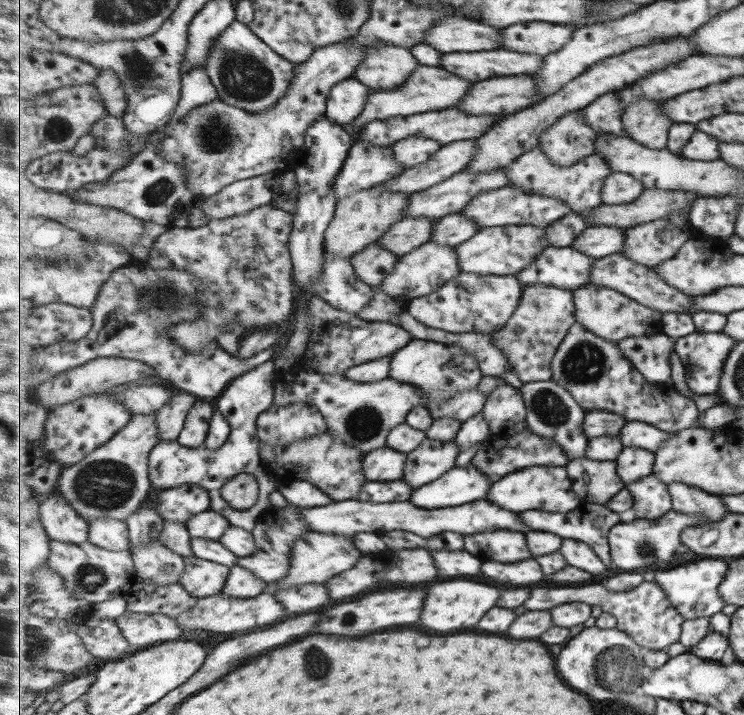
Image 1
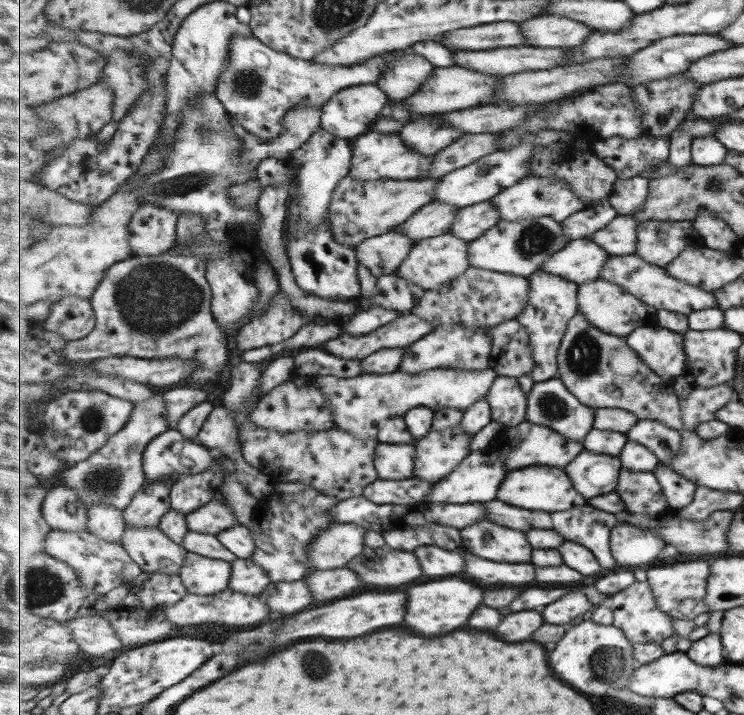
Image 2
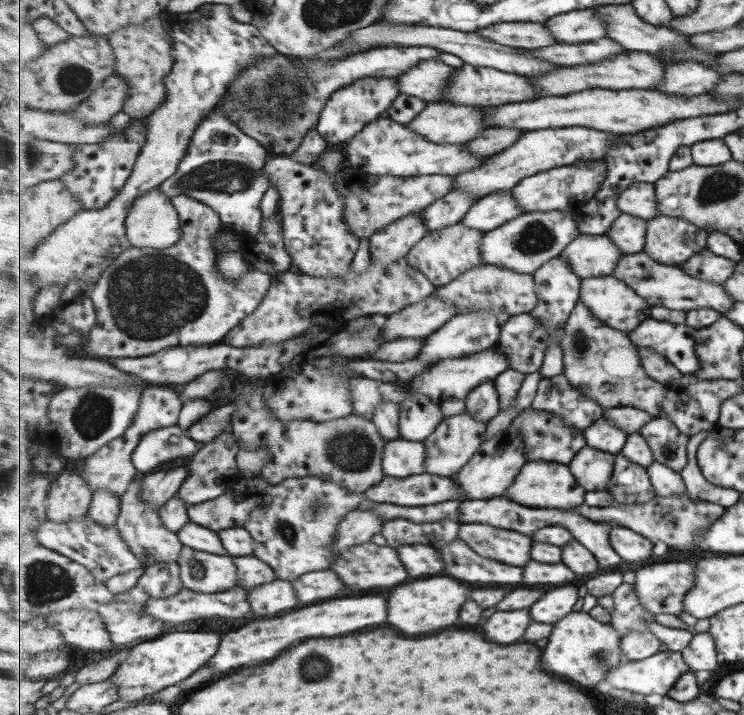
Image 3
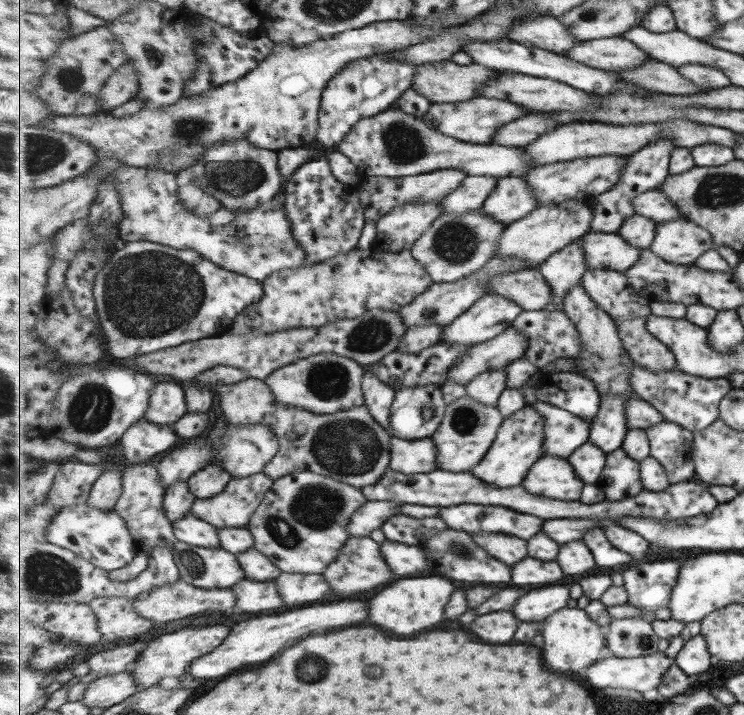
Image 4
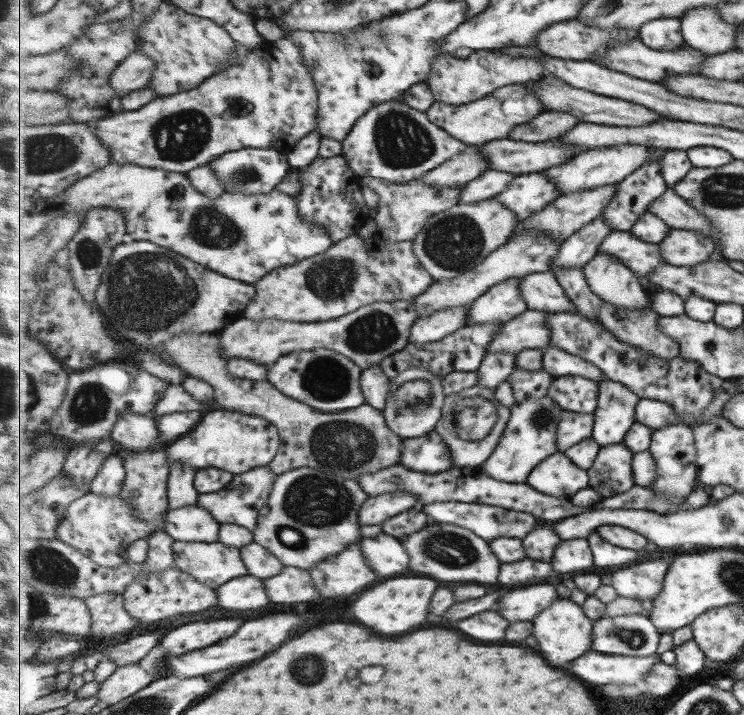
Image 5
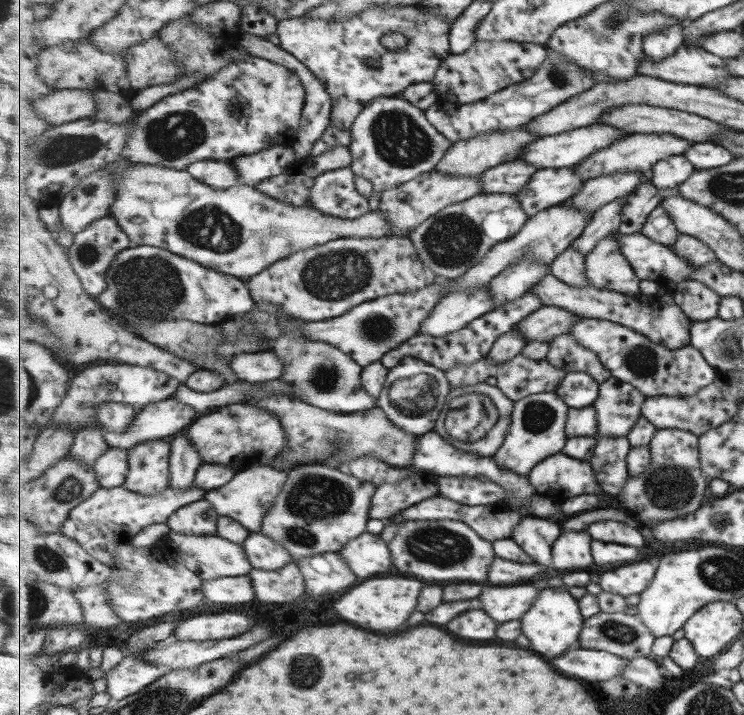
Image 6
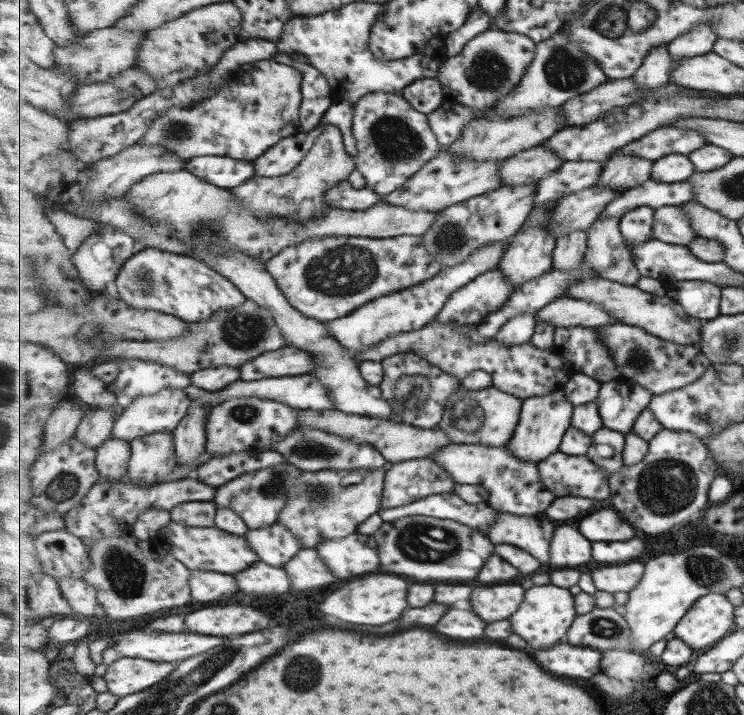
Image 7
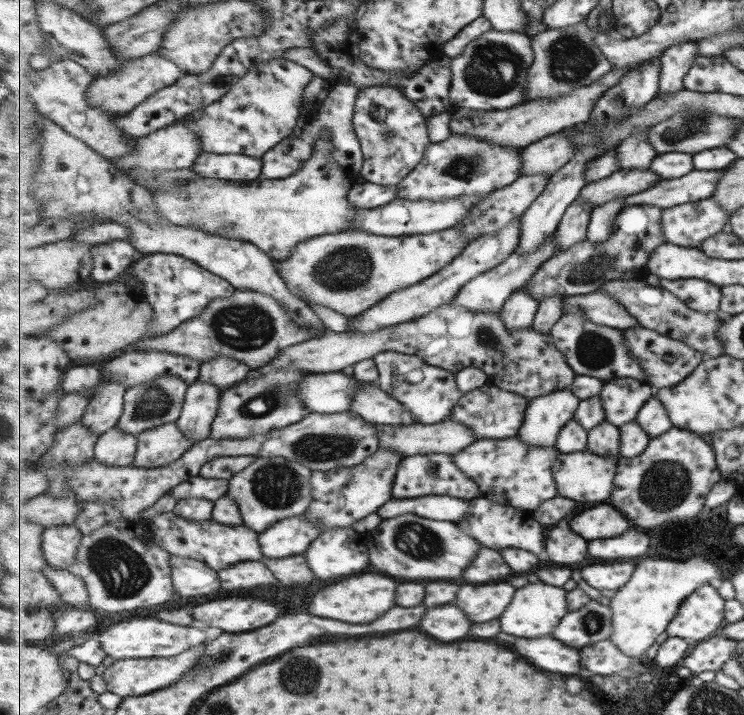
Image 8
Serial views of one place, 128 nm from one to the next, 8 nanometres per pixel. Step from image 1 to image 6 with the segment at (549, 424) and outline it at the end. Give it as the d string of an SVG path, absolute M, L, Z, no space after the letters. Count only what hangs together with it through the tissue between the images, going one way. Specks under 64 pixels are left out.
M572 372L565 376L556 393L569 408L585 408L594 405L599 398L600 382L586 372Z

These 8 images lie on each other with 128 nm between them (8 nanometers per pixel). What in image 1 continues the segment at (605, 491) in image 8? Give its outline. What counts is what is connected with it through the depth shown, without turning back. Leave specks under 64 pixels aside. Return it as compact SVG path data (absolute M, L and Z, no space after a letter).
M525 468L509 474L507 478L493 484L493 492L489 492L489 500L501 504L505 510L525 512L525 510L545 510L545 512L571 512L581 504L581 498L573 490L573 484L567 476L567 468Z

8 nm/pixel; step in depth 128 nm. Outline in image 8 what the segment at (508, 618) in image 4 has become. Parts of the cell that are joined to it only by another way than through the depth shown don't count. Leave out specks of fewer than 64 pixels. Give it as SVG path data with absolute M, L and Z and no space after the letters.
M437 606L429 608L419 628L439 640L459 640L465 638L471 630L471 620L457 606Z

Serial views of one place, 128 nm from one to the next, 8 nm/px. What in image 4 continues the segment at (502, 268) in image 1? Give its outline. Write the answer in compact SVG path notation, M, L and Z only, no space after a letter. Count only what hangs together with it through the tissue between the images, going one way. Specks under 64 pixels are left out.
M571 199L564 203L541 205L524 219L508 224L501 236L496 257L519 257L525 259L528 265L533 265L533 268L538 268L553 254L589 234L593 214L592 199Z

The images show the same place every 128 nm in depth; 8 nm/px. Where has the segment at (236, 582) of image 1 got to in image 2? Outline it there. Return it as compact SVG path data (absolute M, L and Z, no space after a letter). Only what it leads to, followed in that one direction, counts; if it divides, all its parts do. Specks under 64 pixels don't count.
M237 559L232 562L232 580L230 588L234 592L255 596L271 584L269 573L263 570L253 559Z

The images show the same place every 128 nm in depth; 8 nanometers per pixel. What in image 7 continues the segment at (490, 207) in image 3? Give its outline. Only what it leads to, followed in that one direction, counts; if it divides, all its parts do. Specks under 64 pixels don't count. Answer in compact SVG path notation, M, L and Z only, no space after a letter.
M567 161L560 171L549 174L537 183L535 207L545 205L547 201L564 198L585 189L596 186L604 172L602 161Z

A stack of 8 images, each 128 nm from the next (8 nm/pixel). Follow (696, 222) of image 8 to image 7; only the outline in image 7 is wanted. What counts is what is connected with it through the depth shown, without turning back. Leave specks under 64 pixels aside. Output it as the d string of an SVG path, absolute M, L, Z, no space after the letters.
M663 206L656 209L655 225L653 226L655 239L688 247L695 243L699 236L695 227L691 225L691 217L685 207Z

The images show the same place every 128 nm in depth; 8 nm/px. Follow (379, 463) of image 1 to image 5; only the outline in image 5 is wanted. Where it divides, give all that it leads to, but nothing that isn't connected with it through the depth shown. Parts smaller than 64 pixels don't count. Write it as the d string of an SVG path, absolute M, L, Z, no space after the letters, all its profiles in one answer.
M435 430L419 438L408 438L404 440L403 466L417 472L445 472L451 470L451 449L445 443L445 439Z

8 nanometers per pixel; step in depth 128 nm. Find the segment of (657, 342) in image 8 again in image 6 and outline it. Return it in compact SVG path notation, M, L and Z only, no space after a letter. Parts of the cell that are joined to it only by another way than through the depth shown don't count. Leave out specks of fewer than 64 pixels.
M583 318L571 326L569 333L573 333L581 345L595 351L613 377L630 382L648 397L693 396L722 375L692 344L680 349L669 349L643 333L613 321Z

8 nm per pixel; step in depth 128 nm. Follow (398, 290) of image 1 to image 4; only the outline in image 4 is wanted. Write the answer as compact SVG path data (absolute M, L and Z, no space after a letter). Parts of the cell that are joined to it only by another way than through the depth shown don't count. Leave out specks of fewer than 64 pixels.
M483 208L469 211L463 215L455 213L445 213L437 217L437 220L421 235L421 239L412 247L412 254L432 276L435 283L455 283L481 270L491 260L496 257L498 245L502 240L503 232L508 224L497 221L495 217L487 215Z

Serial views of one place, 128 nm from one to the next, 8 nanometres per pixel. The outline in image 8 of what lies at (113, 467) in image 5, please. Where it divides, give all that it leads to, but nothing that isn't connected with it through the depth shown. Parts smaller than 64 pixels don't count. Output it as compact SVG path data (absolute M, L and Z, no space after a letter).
M119 425L98 436L96 458L113 466L135 465L138 436L123 431Z

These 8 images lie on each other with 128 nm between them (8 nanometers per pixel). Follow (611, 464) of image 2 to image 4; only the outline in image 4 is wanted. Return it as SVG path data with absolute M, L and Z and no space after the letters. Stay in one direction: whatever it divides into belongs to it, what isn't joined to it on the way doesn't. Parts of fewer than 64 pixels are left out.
M590 440L577 448L568 459L577 468L577 472L581 472L581 476L585 476L585 482L589 482L589 484L593 484L601 478L601 473L608 462L607 453Z

